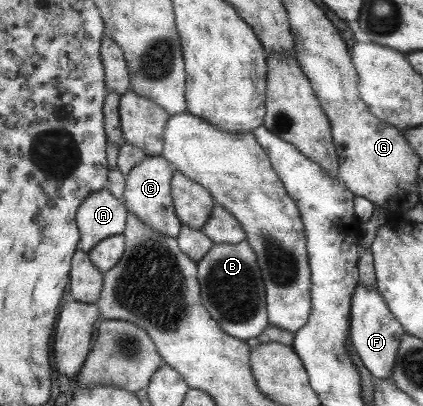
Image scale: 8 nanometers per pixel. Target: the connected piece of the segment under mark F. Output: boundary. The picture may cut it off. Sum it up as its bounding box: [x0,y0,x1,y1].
[349,285,406,380]

